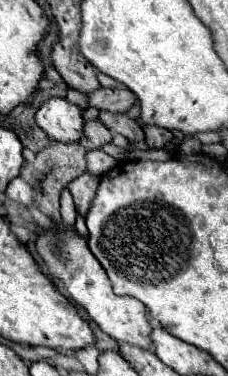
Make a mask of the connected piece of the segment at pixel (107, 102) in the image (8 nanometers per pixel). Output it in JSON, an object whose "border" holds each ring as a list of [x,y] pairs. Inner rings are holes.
{"border":[[[99,88],[89,94],[89,106],[109,112],[127,112],[135,104],[133,92],[127,88]]]}

